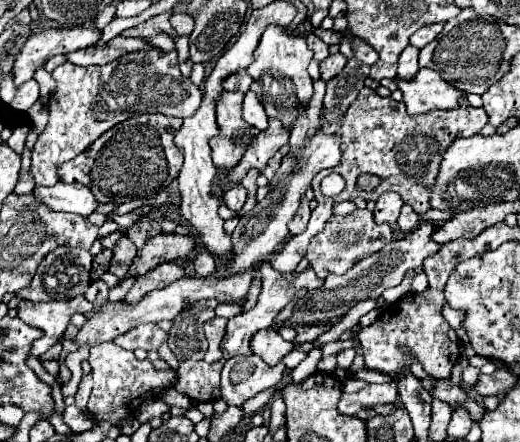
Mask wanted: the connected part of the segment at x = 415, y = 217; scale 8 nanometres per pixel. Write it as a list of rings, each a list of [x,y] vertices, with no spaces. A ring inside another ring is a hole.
[[[403,206],[403,210],[401,210],[401,216],[399,216],[399,220],[397,220],[397,226],[401,228],[401,232],[405,232],[405,234],[409,234],[411,230],[415,230],[417,226],[419,226],[419,214],[411,208],[411,206]]]

